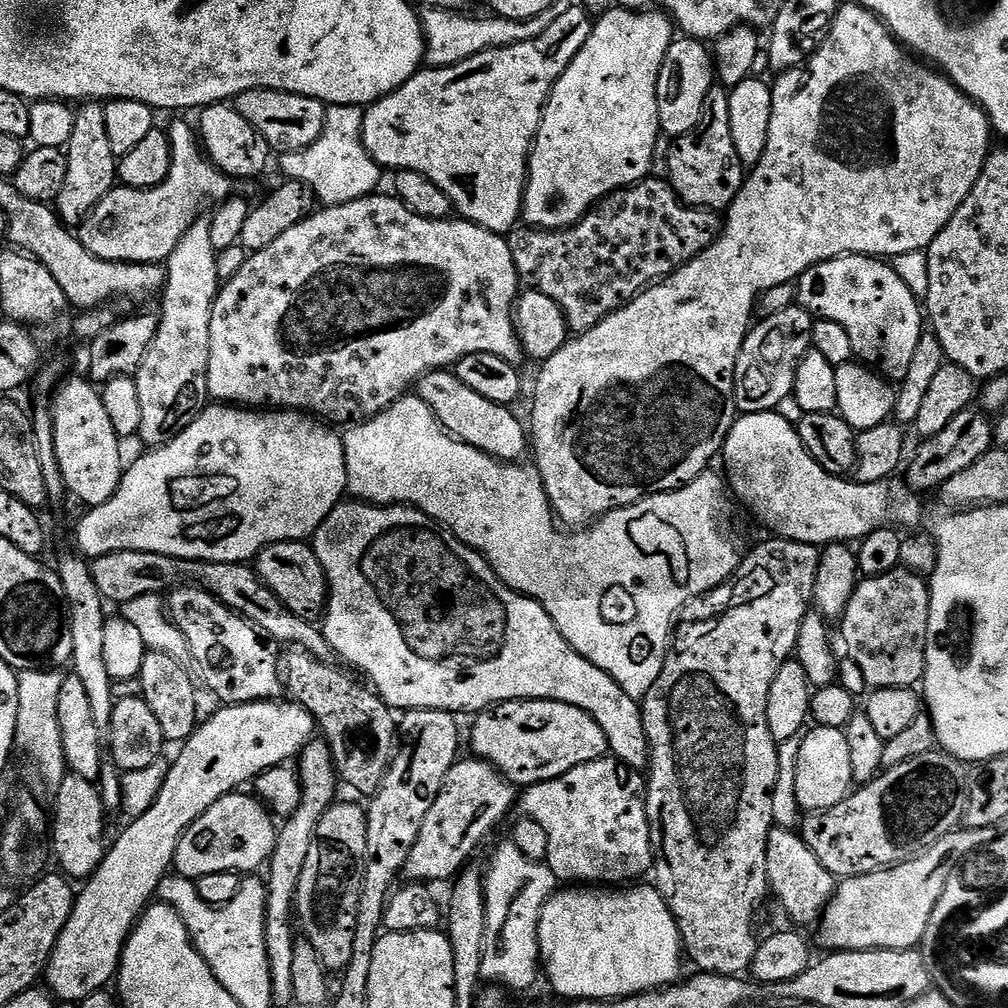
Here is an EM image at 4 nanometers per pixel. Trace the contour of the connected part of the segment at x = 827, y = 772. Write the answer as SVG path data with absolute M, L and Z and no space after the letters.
M813 727L800 748L797 764L795 794L800 809L807 813L824 812L840 804L853 787L852 776L850 746L843 729Z

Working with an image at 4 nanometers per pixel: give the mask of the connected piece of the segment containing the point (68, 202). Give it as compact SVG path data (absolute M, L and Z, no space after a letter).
M84 102L76 108L74 134L66 149L68 153L68 173L62 194L54 202L61 220L68 226L79 226L92 212L92 209L110 194L118 184L118 157L110 150L110 137L106 135L106 114L104 104Z

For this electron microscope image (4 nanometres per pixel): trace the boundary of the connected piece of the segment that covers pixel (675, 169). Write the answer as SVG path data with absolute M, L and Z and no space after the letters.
M713 86L706 94L706 106L698 126L690 134L675 137L668 152L666 179L683 204L692 208L727 209L734 202L746 179L746 165L734 150L734 134L730 134L729 89Z

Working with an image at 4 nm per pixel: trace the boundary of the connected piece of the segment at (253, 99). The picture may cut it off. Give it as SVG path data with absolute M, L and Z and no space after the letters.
M269 88L246 90L246 94L237 96L234 107L262 138L266 138L269 149L273 153L301 152L317 142L322 134L326 105L321 100L315 100L302 94L279 92Z

